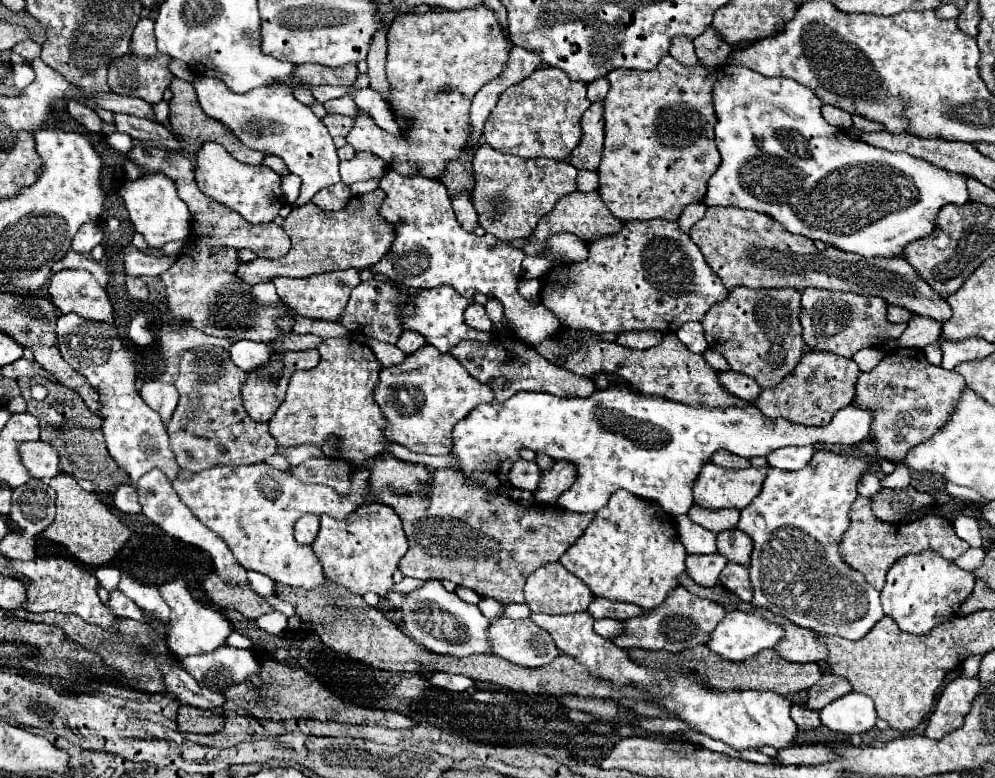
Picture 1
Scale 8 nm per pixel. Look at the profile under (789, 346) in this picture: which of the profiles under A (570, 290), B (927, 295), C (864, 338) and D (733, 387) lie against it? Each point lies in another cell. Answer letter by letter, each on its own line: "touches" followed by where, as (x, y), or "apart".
A: touches (714, 305)
B: touches (764, 287)
C: touches (800, 321)
D: touches (747, 376)

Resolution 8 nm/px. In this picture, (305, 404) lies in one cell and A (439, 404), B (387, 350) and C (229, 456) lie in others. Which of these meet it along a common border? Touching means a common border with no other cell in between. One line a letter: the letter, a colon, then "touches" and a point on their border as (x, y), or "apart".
A: touches (379, 407)
B: touches (374, 355)
C: touches (271, 433)

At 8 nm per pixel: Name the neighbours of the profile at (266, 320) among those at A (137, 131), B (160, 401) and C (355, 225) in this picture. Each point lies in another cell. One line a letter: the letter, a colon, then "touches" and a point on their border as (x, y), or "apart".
A: touches (158, 145)
B: apart
C: touches (286, 253)

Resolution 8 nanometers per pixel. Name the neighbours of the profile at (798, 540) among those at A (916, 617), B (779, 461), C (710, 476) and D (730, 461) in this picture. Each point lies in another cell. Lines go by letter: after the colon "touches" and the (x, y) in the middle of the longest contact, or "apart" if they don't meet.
A: touches (881, 604)
B: touches (793, 470)
C: touches (760, 490)
D: apart

